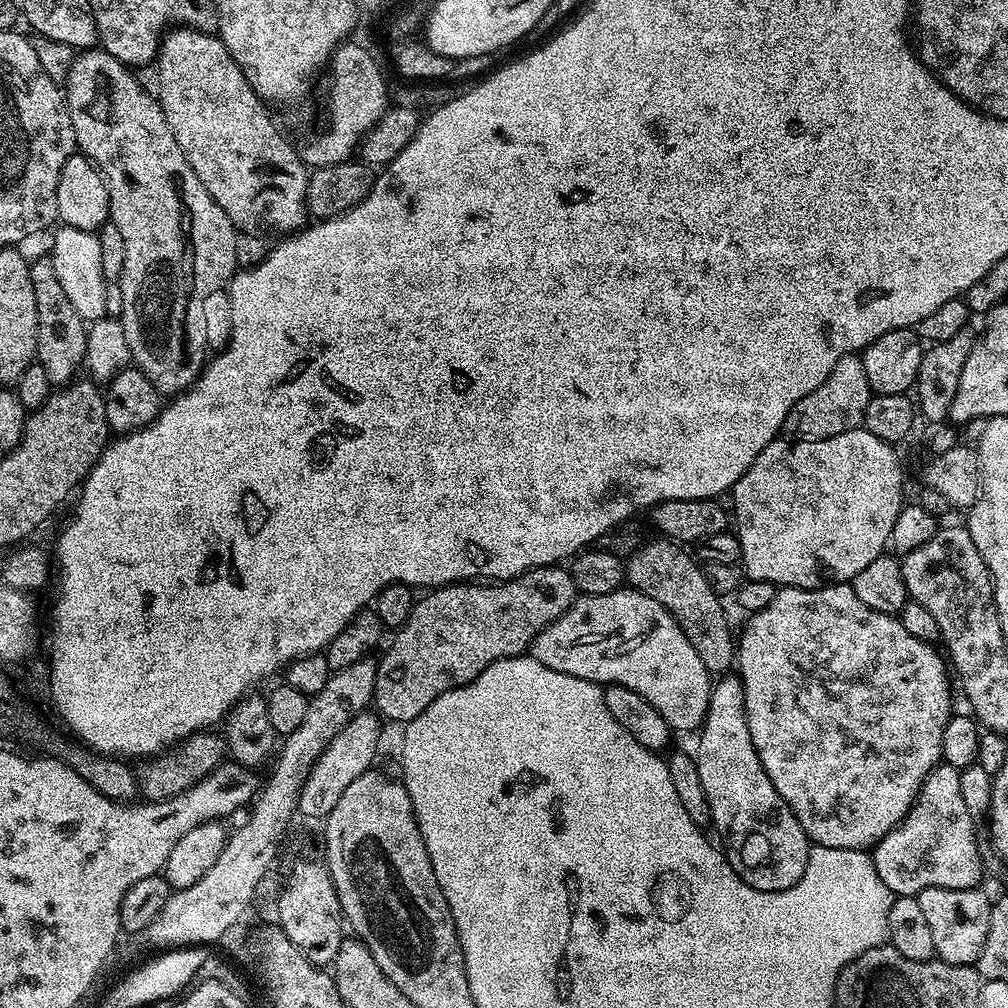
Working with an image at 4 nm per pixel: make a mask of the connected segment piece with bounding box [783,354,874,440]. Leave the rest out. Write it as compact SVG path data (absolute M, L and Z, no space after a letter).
M853 354L838 358L826 382L822 382L818 390L810 390L806 398L802 398L788 411L783 431L789 432L787 435L796 440L825 440L834 434L854 430L863 425L866 402L870 402L872 395L872 387L866 378L866 366L862 366L860 356Z

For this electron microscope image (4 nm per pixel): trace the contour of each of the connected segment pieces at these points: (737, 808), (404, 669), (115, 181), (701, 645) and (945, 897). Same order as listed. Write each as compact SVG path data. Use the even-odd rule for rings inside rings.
M721 675L713 683L710 706L699 733L700 741L694 747L694 755L698 775L702 778L702 790L706 790L706 802L710 802L710 824L720 831L724 839L722 851L728 857L730 866L750 886L763 892L777 892L794 886L794 882L802 878L808 865L810 841L798 818L794 818L790 806L786 806L778 790L774 790L774 782L770 782L766 770L762 770L758 750L754 750L754 742L750 738L745 710L746 698L739 675Z
M553 566L551 568L531 568L529 572L522 573L512 580L502 580L499 582L461 582L458 584L446 584L442 588L433 588L427 594L415 601L410 610L409 617L406 618L401 625L396 636L392 640L392 645L384 652L384 661L381 659L376 666L376 681L374 682L374 694L372 695L372 704L375 711L379 713L385 721L396 721L400 724L407 724L408 721L418 718L422 714L422 710L426 710L426 706L430 706L430 702L434 702L434 698L438 698L442 694L446 694L450 690L454 690L458 686L470 683L474 678L478 678L478 674L482 674L482 670L486 670L486 666L490 666L494 662L498 662L502 658L510 658L511 656L525 655L531 649L534 638L546 626L550 626L550 622L554 622L562 614L566 614L566 610L576 600L578 593L576 591L576 583L572 577L571 571L564 566Z
M84 50L73 59L68 71L68 78L62 85L64 102L68 105L70 122L74 126L77 149L100 169L100 173L103 174L104 180L108 183L108 215L110 222L114 226L118 226L118 231L122 233L122 246L126 246L126 258L122 262L122 274L119 282L122 290L122 310L118 319L121 326L126 330L126 342L130 346L130 354L132 355L131 363L139 368L142 374L146 374L146 378L150 378L150 382L156 387L157 392L171 398L183 392L185 388L189 388L192 381L197 377L192 372L192 364L184 364L184 352L180 352L180 304L184 304L184 292L180 292L180 276L176 276L176 260L180 260L180 224L176 224L176 220L180 220L180 212L184 212L184 208L180 208L180 204L184 204L184 200L192 200L192 204L196 204L196 200L200 200L200 204L208 204L208 208L204 208L204 212L208 212L208 224L216 224L216 203L211 194L202 186L198 174L194 174L182 146L178 146L172 128L166 122L166 114L160 109L159 99L153 93L151 96L136 81L136 76L132 73L135 71L125 64L119 55L111 56L108 53L111 51L100 51L104 52L96 53L96 50ZM144 299L153 300L156 304L144 304Z
M667 538L655 539L642 545L632 557L627 557L627 587L646 594L646 598L654 598L676 619L709 673L727 673L734 664L734 632L732 636L728 629L725 601L710 586L704 568L689 553L688 557L681 545Z
M979 887L967 888L966 890L950 890L949 888L927 888L919 894L919 902L926 914L926 923L930 925L930 931L934 938L934 950L939 959L951 964L975 965L976 960L982 954L982 946L986 942L986 934L990 930L990 910L993 901L988 900Z

